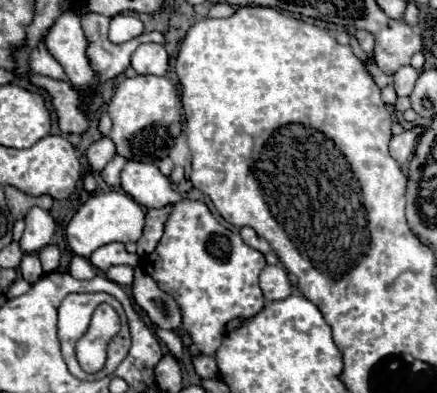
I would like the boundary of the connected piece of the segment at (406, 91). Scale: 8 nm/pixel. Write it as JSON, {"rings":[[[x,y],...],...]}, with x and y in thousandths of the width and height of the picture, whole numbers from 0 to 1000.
{"rings":[[[922,168],[899,188],[899,219],[908,244],[936,244],[945,234],[945,219],[959,198],[959,178],[950,178],[945,168]]]}

